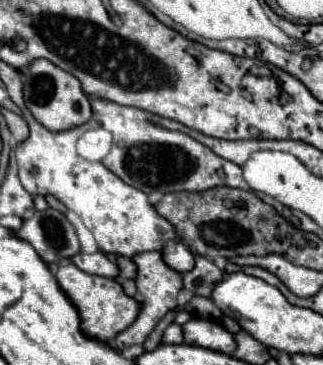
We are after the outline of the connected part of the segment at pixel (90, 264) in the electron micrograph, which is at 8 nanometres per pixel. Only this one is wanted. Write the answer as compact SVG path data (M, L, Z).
M96 251L92 255L78 253L72 257L72 263L90 275L102 275L102 277L118 277L120 275L118 265L112 263L102 251Z

